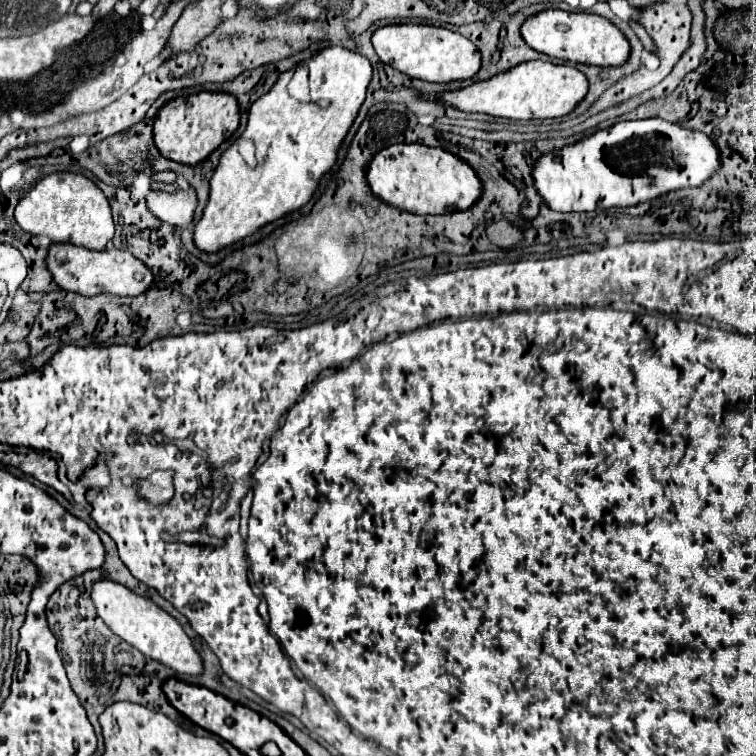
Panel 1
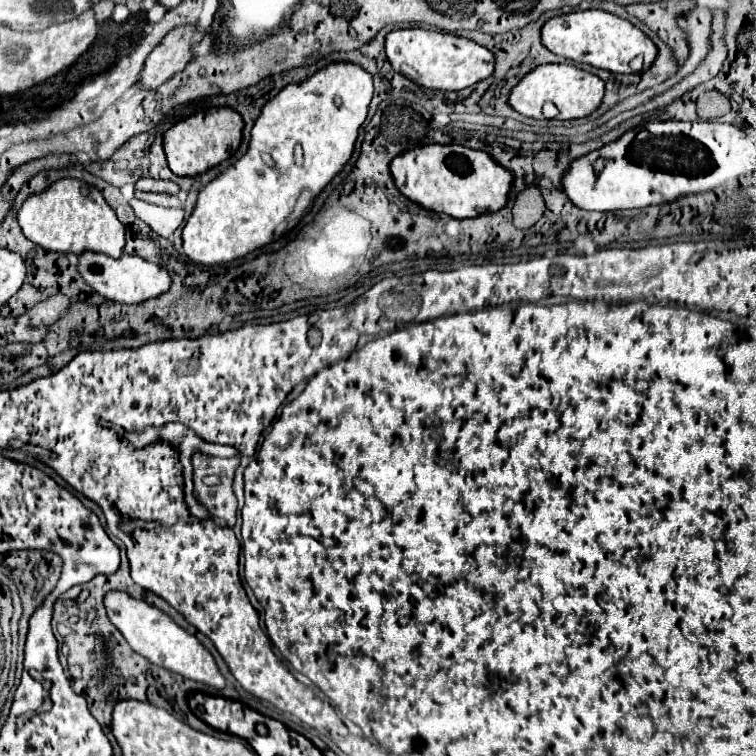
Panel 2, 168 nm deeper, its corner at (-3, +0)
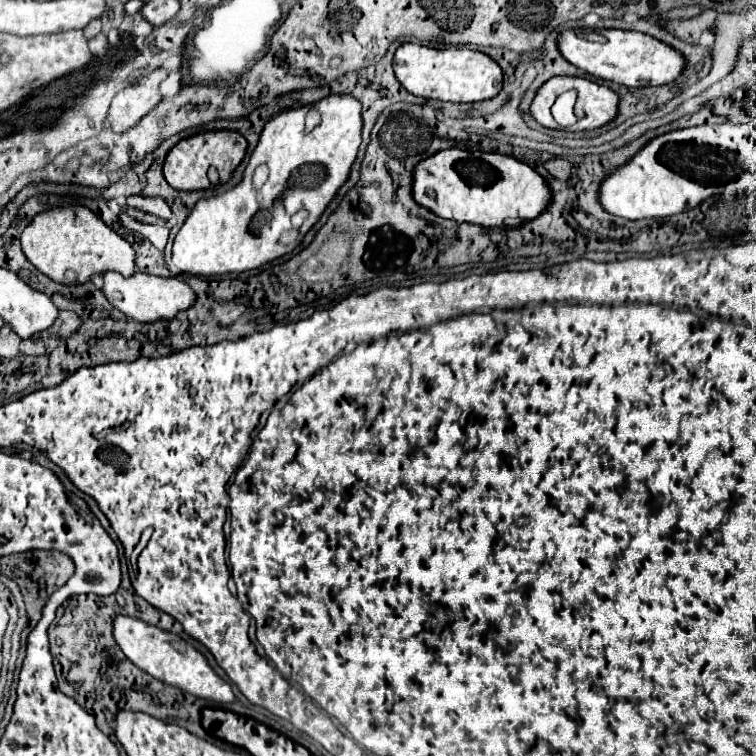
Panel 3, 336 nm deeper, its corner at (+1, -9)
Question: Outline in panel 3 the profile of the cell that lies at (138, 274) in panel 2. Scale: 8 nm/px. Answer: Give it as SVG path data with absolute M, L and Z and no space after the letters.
M105 273L103 275L103 293L109 299L111 305L115 305L119 311L123 311L129 319L141 321L141 323L155 323L159 319L173 319L177 313L189 309L195 301L197 295L195 291L181 279L177 277L155 277L155 275L145 275L145 273L135 273L133 277L123 277L119 273Z

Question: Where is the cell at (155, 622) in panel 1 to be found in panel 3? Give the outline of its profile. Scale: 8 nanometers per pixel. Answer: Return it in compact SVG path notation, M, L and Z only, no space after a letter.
M117 617L115 619L115 627L113 627L113 635L117 645L121 647L121 651L125 653L127 659L131 659L141 671L149 673L151 677L179 687L185 693L191 693L195 697L201 699L209 699L215 703L231 703L235 701L235 695L231 691L231 685L227 681L223 681L207 663L207 659L187 641L183 641L181 637L167 633L163 629L157 629L153 625L147 625L139 619L131 619L131 617Z

